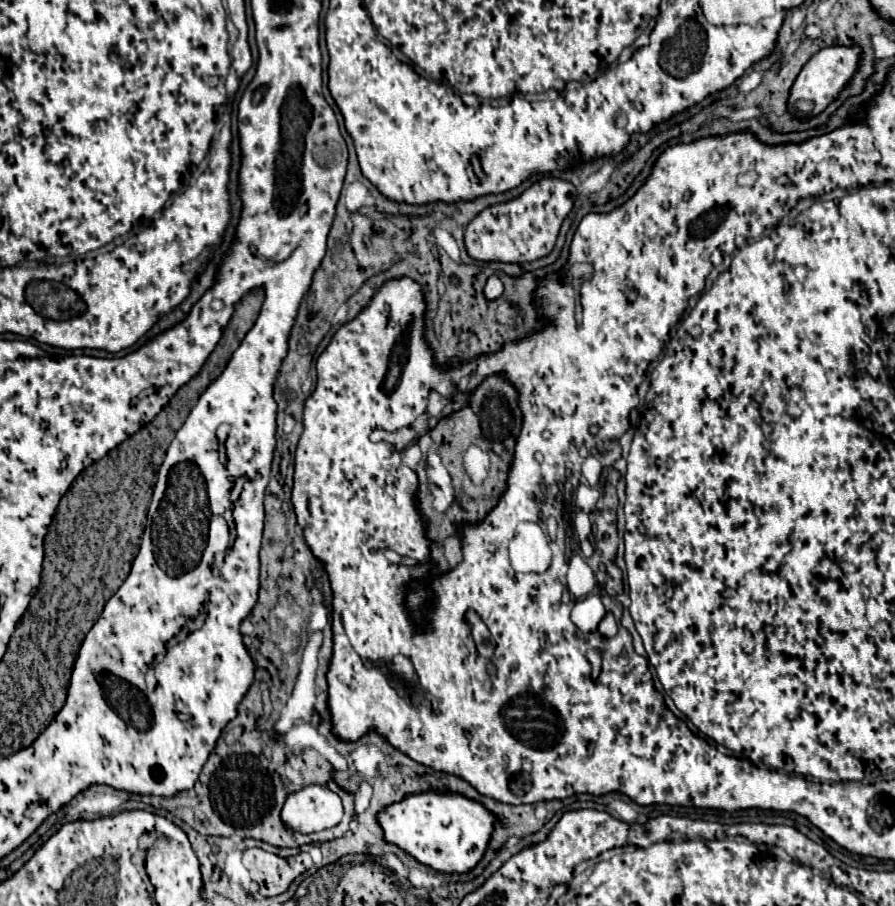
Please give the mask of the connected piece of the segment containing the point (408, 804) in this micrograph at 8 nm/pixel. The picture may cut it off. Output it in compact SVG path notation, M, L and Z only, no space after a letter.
M429 790L407 794L401 802L389 804L379 812L377 820L383 828L383 838L417 862L445 874L465 874L483 858L497 818L481 802L463 794Z

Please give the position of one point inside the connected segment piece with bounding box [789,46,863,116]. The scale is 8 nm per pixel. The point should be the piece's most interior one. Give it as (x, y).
(823, 78)

